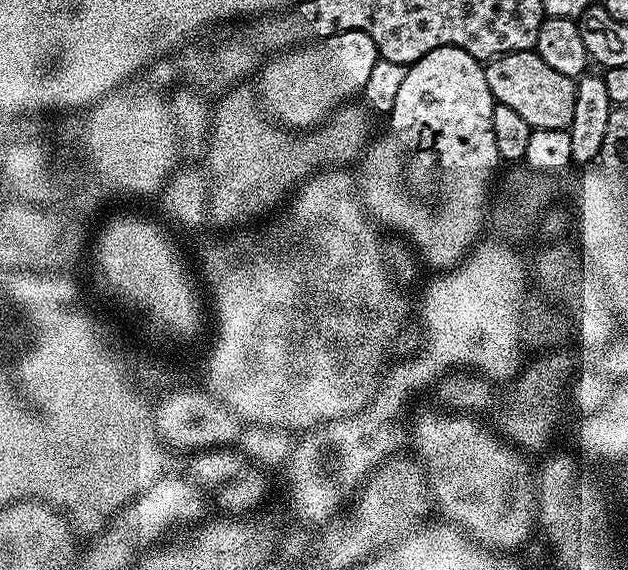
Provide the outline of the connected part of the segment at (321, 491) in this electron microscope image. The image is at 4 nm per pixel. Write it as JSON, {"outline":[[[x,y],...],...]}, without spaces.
{"outline":[[[485,238],[479,239],[475,243],[474,247],[454,265],[453,268],[443,271],[426,289],[422,292],[422,320],[420,319],[420,327],[423,334],[423,342],[421,348],[414,353],[413,356],[403,359],[398,362],[398,365],[394,369],[387,371],[385,375],[381,377],[378,389],[374,391],[374,397],[369,400],[364,407],[358,411],[356,414],[352,414],[348,418],[343,420],[333,420],[327,424],[322,425],[321,428],[315,428],[303,435],[301,439],[295,443],[294,452],[291,454],[288,461],[288,469],[290,468],[290,504],[294,507],[294,516],[299,525],[305,526],[311,530],[321,529],[327,522],[329,522],[334,513],[338,511],[339,508],[343,507],[347,503],[348,497],[369,477],[370,473],[374,471],[375,468],[380,464],[385,464],[387,460],[391,459],[395,455],[394,452],[398,448],[398,443],[401,442],[402,436],[404,440],[404,424],[402,428],[402,419],[406,416],[406,407],[410,404],[410,399],[413,398],[417,392],[422,392],[429,389],[431,386],[438,383],[447,372],[451,370],[473,370],[478,373],[479,376],[485,376],[487,380],[493,382],[495,385],[506,384],[509,385],[511,381],[517,377],[520,371],[520,363],[518,364],[518,359],[522,356],[522,344],[518,341],[518,331],[523,331],[524,320],[522,324],[522,299],[526,296],[526,276],[528,280],[528,268],[522,265],[522,260],[517,256],[515,249],[511,245],[497,239],[489,238],[490,240],[485,240]]]}

